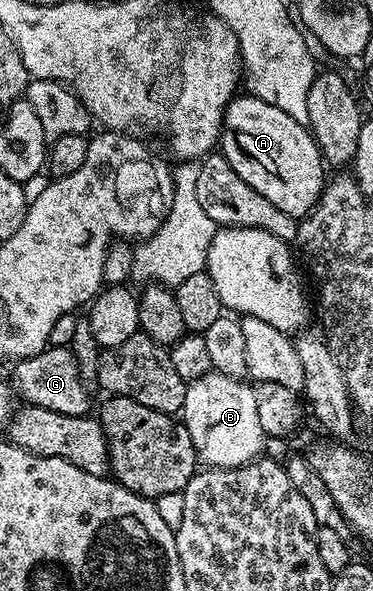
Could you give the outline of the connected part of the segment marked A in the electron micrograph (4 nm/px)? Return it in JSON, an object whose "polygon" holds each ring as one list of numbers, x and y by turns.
{"polygon":[[238,94,229,103,225,111,225,121,221,127,219,152,225,157,231,170,235,170,235,174,239,174,239,178,243,178,247,186,251,186,251,190,263,194,263,198,279,206,283,214,291,214,298,218,308,216,317,204,321,191,325,189,327,183,327,175,325,176,327,165,321,158,321,151,315,142,313,133,306,125,291,118,290,114,285,114,283,110,271,106,269,102,261,101,257,96]]}

